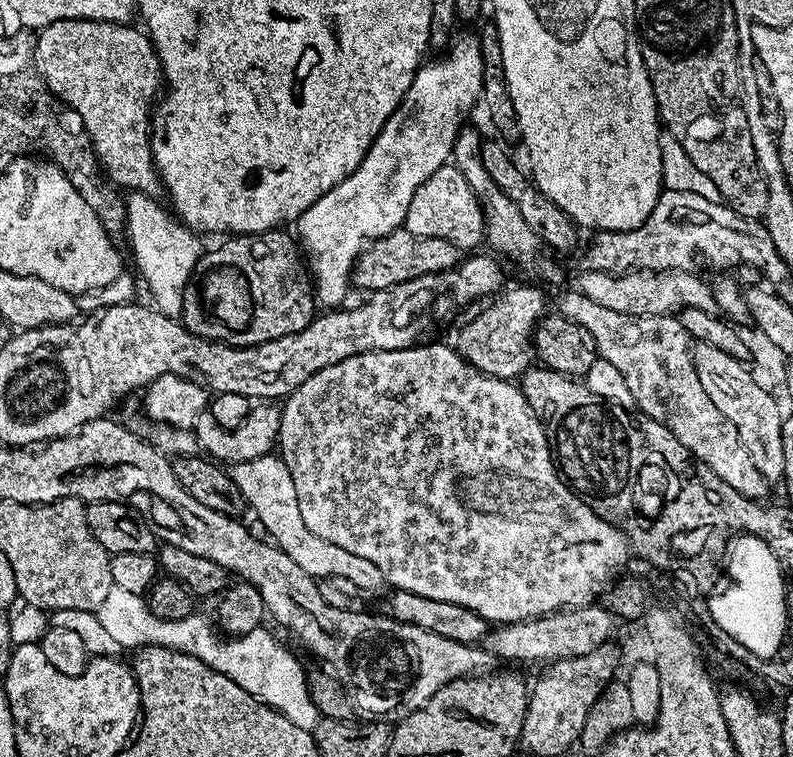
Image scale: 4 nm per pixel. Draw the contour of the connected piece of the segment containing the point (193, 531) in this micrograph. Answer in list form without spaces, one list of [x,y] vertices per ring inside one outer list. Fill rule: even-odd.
[[[108,419],[92,420],[71,436],[56,440],[56,448],[52,448],[48,456],[39,456],[36,451],[14,450],[11,460],[18,460],[26,466],[42,466],[42,470],[46,468],[56,474],[62,474],[58,476],[60,486],[50,486],[50,492],[46,492],[52,494],[54,499],[76,496],[85,502],[119,500],[120,503],[127,504],[152,529],[161,545],[174,546],[189,551],[190,554],[212,559],[229,573],[237,572],[236,576],[241,581],[248,581],[257,588],[267,615],[272,615],[282,627],[289,628],[300,639],[301,646],[306,651],[313,652],[325,664],[321,665],[340,680],[341,686],[352,696],[357,709],[365,708],[366,711],[373,712],[376,715],[373,717],[376,718],[393,716],[393,721],[399,722],[409,712],[418,710],[430,698],[434,698],[434,694],[438,694],[438,690],[450,681],[463,680],[493,667],[491,664],[494,663],[494,656],[475,643],[463,644],[442,637],[441,634],[432,633],[422,626],[405,624],[388,614],[371,616],[368,612],[351,612],[348,608],[335,608],[334,605],[327,604],[320,593],[321,585],[318,580],[306,574],[280,547],[272,542],[263,544],[262,541],[255,540],[239,524],[239,519],[212,512],[196,502],[179,484],[172,469],[173,461],[169,457],[153,448],[143,435],[135,436],[130,429]]]

